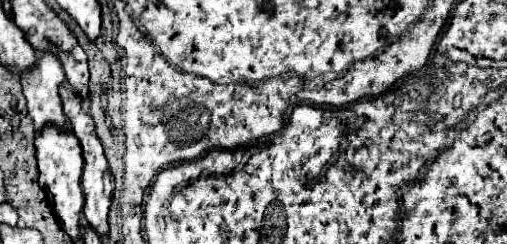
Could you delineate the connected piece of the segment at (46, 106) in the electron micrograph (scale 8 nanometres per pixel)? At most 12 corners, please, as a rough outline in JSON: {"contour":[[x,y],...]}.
{"contour":[[37,51],[37,67],[21,75],[35,131],[67,125],[57,55]]}

